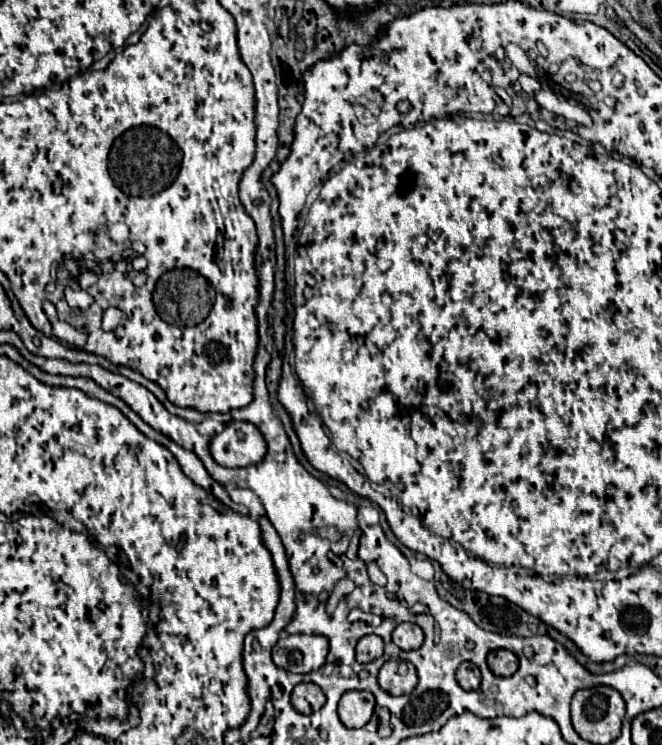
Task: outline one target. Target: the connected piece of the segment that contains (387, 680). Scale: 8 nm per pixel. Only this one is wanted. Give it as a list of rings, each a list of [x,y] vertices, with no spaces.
[[[385,661],[383,667],[379,669],[379,685],[383,691],[389,695],[407,695],[415,689],[417,685],[417,673],[411,663],[407,663],[407,673],[399,673],[399,661]]]

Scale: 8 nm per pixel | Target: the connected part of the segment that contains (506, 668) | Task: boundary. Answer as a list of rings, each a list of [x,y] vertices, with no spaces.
[[[495,649],[487,655],[487,663],[489,663],[489,669],[495,673],[495,675],[501,675],[501,677],[511,677],[517,667],[519,667],[519,659],[513,651],[507,651],[507,649]]]

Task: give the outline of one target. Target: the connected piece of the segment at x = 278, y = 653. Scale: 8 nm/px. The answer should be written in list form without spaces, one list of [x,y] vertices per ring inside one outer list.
[[[283,635],[273,647],[277,667],[291,673],[317,671],[327,657],[329,641],[323,635]]]

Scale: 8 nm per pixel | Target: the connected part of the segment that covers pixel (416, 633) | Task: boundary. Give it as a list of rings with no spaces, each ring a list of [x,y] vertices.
[[[399,623],[393,631],[393,643],[397,647],[401,647],[403,651],[413,651],[413,649],[421,647],[423,639],[425,639],[425,633],[415,623]]]

